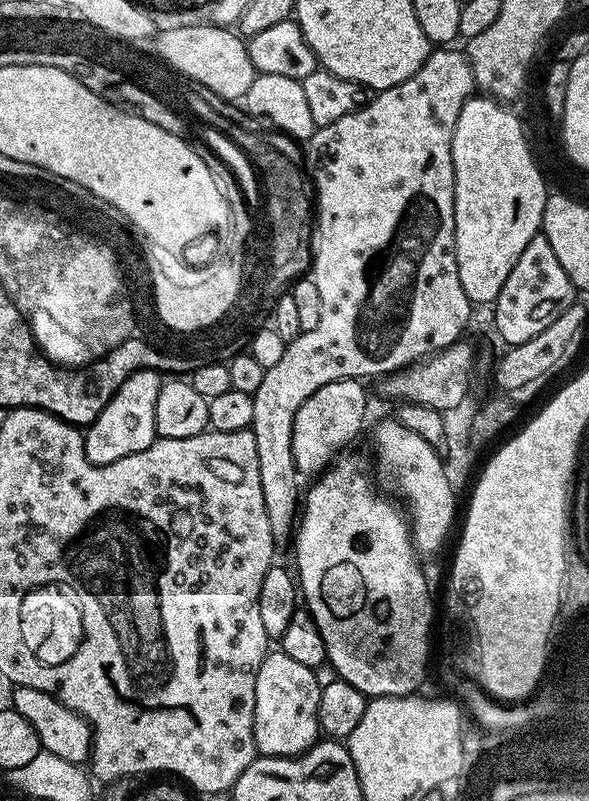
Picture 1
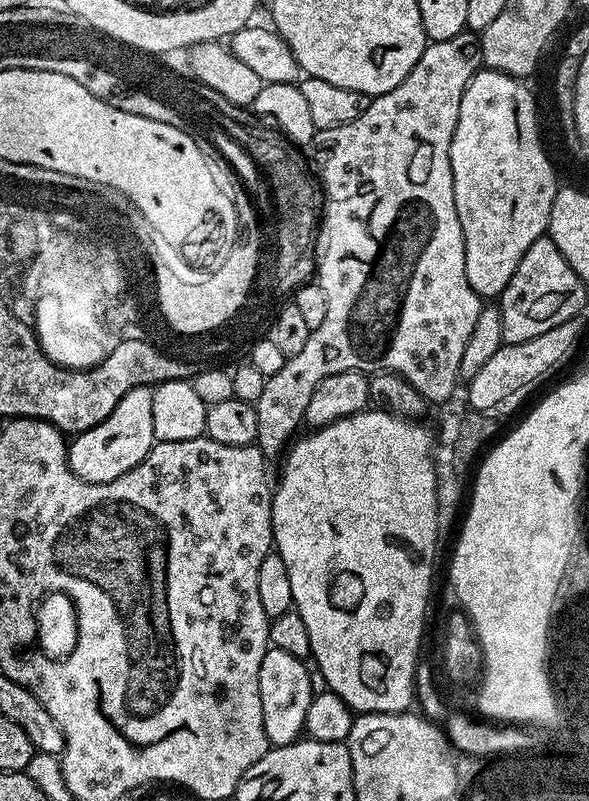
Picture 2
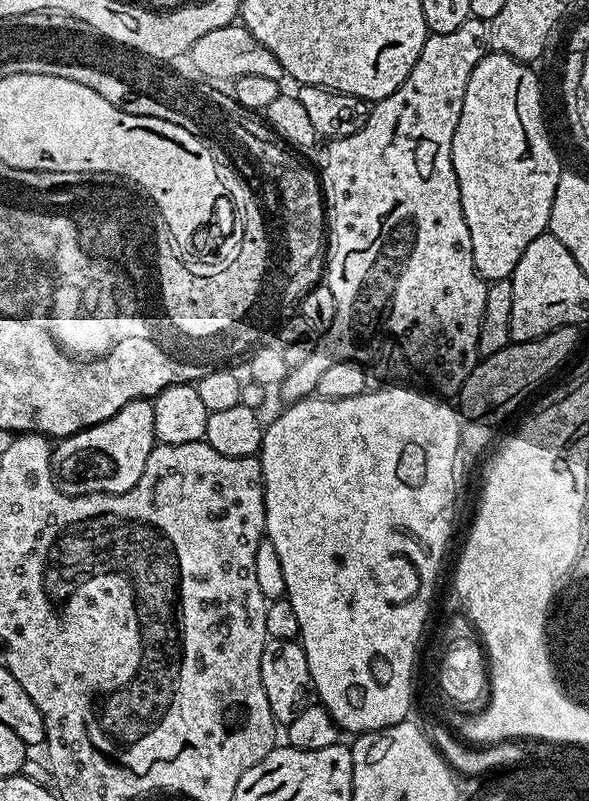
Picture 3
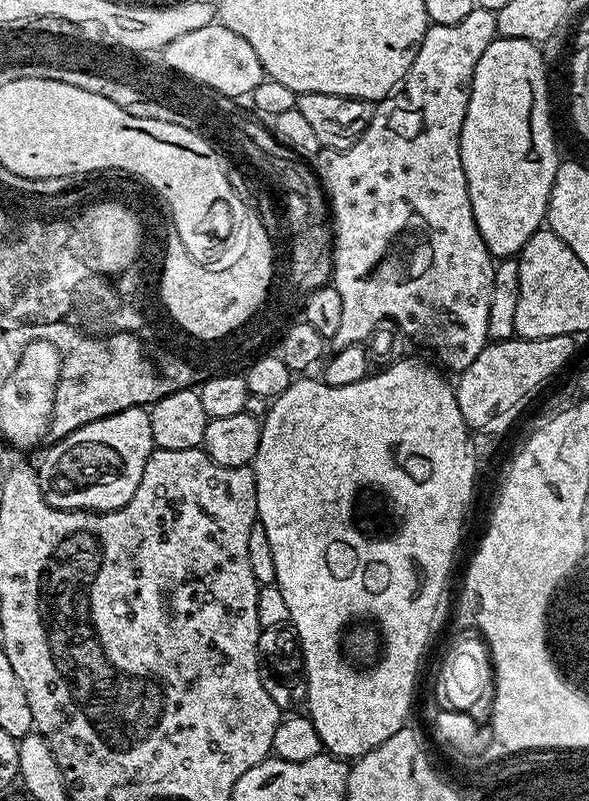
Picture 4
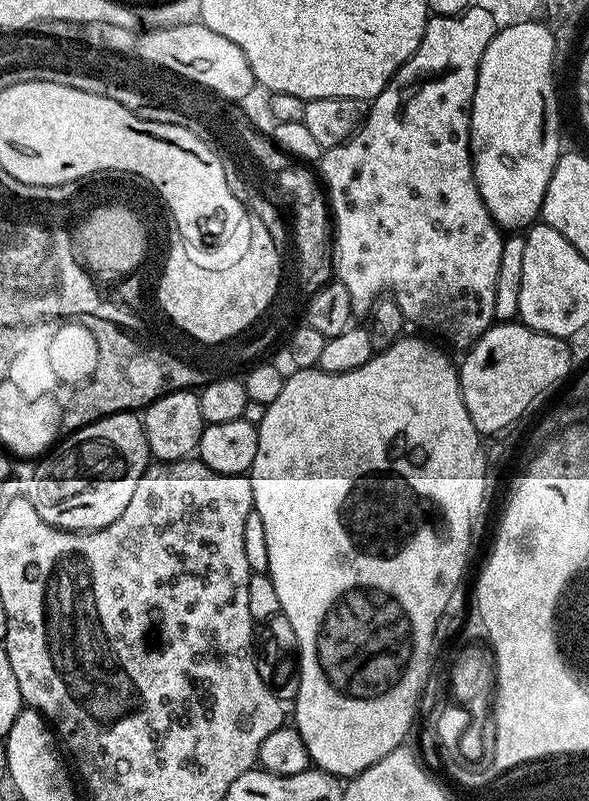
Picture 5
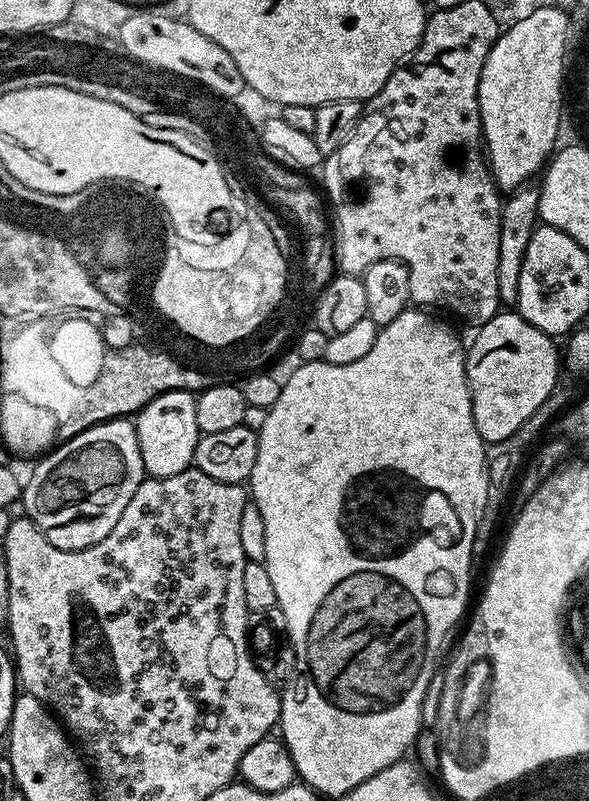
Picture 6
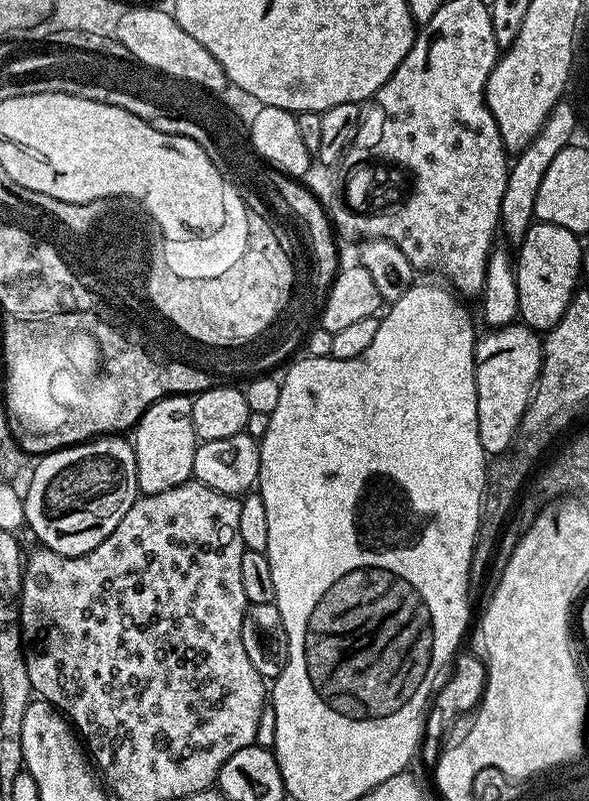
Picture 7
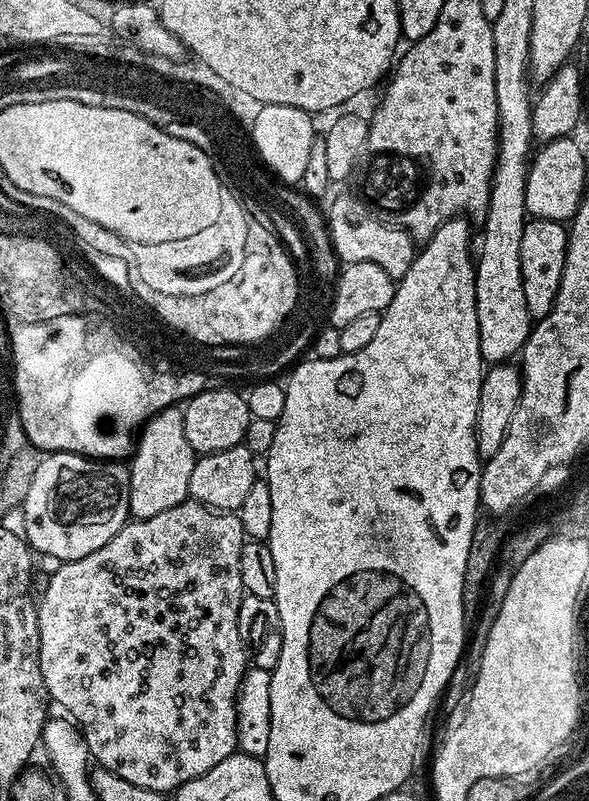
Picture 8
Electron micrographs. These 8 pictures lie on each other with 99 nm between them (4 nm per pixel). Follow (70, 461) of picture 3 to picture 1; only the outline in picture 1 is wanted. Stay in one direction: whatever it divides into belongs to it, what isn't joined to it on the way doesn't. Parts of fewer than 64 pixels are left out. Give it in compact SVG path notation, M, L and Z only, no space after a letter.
M144 368L141 372L130 374L126 382L106 402L102 414L93 424L87 425L84 432L84 453L92 464L109 464L118 462L118 458L126 458L126 454L138 454L138 450L146 450L157 440L156 423L154 422L154 406L158 406L158 390L162 376L152 368Z

